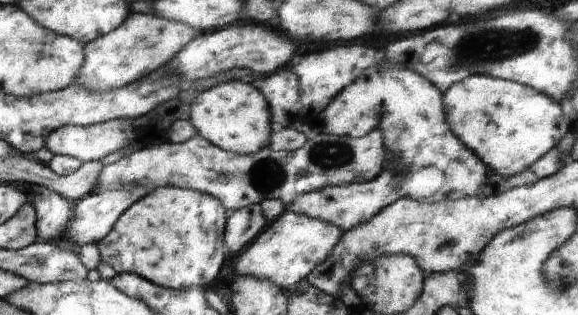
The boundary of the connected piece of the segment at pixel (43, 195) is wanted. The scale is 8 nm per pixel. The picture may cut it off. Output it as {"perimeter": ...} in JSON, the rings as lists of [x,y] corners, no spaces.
{"perimeter":[[[36,186],[30,194],[37,211],[37,238],[41,242],[60,240],[72,218],[72,206],[60,194],[44,186]]]}

